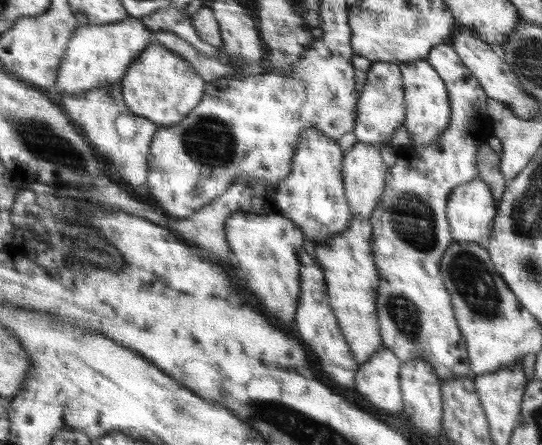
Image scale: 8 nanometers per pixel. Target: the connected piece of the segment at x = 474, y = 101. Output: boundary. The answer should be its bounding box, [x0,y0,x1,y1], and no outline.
[370,42,494,379]

